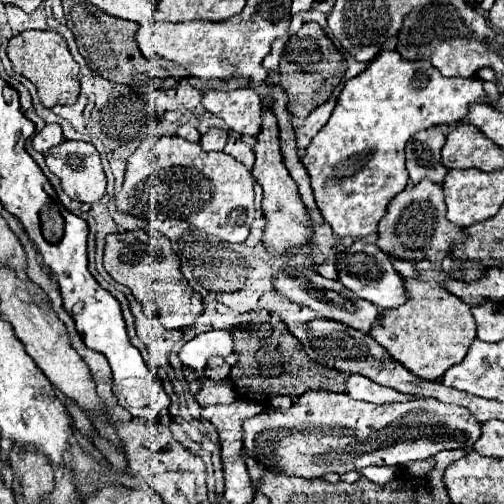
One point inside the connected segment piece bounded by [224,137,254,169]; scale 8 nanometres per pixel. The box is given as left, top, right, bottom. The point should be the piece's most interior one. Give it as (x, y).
(236, 147)

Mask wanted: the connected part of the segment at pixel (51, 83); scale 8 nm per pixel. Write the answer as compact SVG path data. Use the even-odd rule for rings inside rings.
M22 31L20 35L10 39L6 55L12 61L12 69L36 85L38 99L44 107L50 109L54 105L70 105L78 99L80 67L72 59L66 39L62 35L54 31Z

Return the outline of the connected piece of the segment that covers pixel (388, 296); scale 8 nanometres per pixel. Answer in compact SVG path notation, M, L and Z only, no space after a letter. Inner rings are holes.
M354 241L350 247L346 247L344 251L338 253L336 271L338 271L338 281L346 289L356 293L360 299L374 303L380 309L394 309L406 301L402 275L396 273L396 269L390 263L390 257L386 257L386 253L380 251L376 245L368 245L364 241Z

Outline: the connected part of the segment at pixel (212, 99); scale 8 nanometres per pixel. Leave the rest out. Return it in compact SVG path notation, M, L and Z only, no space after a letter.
M236 89L236 91L208 91L202 95L204 107L220 117L230 131L240 135L256 137L260 133L260 113L262 101L254 89Z

